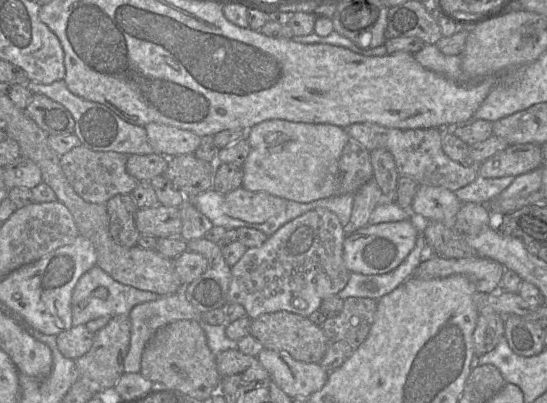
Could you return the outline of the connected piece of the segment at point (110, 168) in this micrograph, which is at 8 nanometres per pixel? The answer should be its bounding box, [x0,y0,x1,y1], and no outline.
[61,145,140,204]

